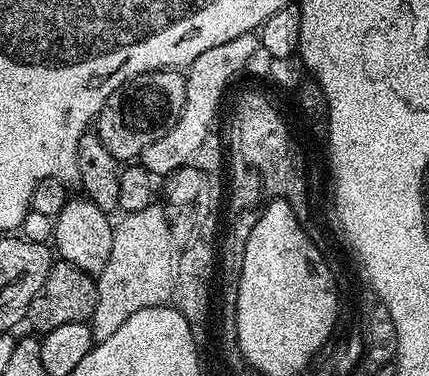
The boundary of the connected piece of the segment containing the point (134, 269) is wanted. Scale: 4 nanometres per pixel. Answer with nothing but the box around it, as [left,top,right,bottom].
[90,204,174,342]

